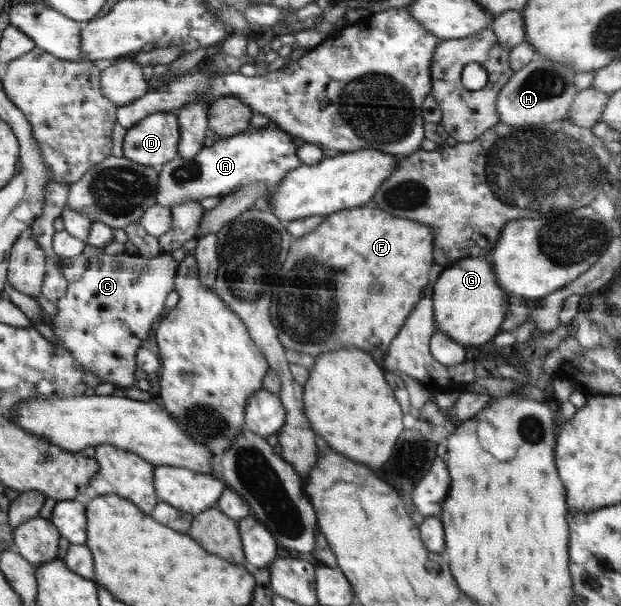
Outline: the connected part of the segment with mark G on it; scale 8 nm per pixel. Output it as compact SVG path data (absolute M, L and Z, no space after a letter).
M471 257L446 267L434 282L432 306L434 326L463 346L490 342L507 316L509 292L496 282L489 258Z

